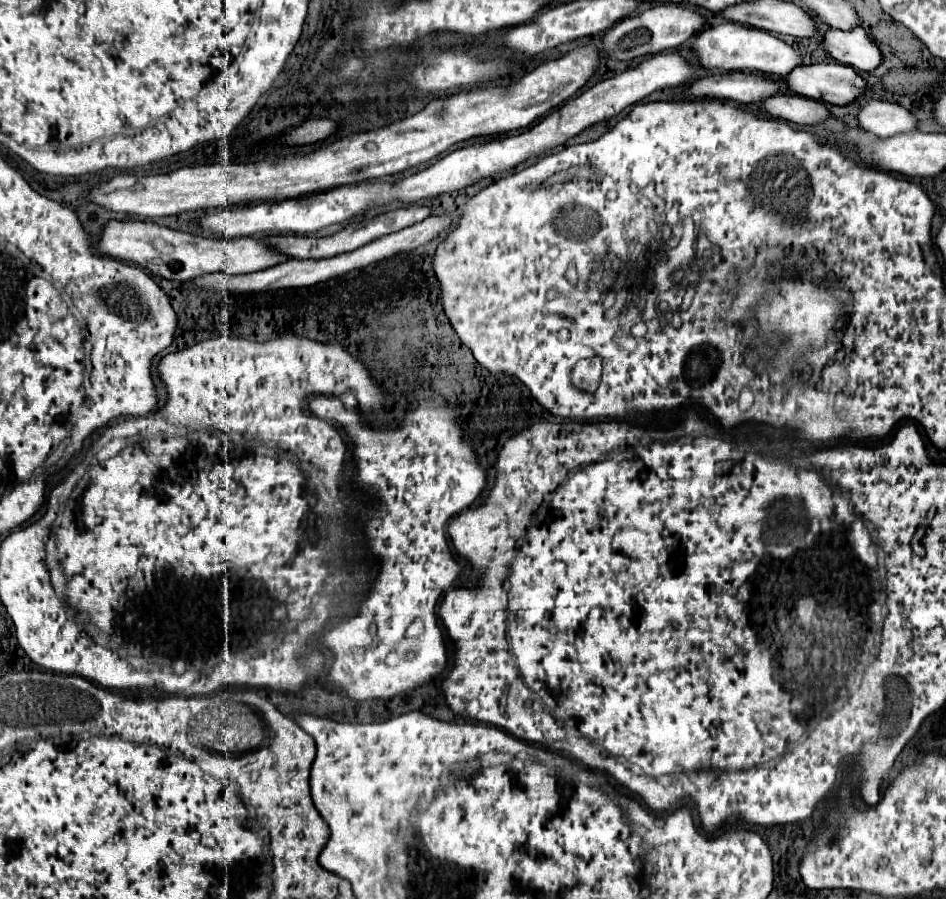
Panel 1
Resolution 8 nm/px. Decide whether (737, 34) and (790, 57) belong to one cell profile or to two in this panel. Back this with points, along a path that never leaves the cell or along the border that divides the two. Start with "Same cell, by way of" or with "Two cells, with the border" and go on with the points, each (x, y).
Same cell, by way of (761, 47)

